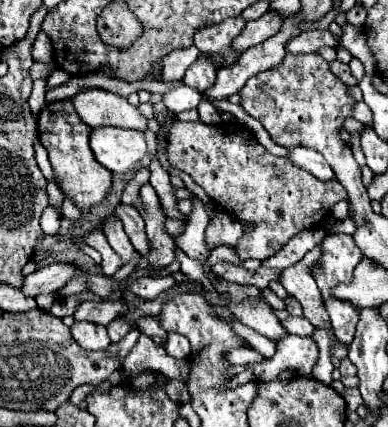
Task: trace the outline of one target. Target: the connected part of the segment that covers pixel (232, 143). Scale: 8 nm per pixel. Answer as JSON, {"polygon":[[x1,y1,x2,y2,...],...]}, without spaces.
{"polygon":[[174,119,168,131,168,161,172,167,188,173,204,191,206,195,228,215,238,219,244,227,242,237,238,239,238,245,234,245,236,255,244,259,266,259,272,257,276,251,280,251,290,237,300,233,302,229,314,227,322,223,326,217,330,217,332,207,346,199,346,189,334,179,334,181,320,181,312,177,312,173,292,165,292,161,286,161,286,157,276,157,268,153,256,137,244,129,236,121,220,123,220,125,206,125,202,121,180,121]]}

